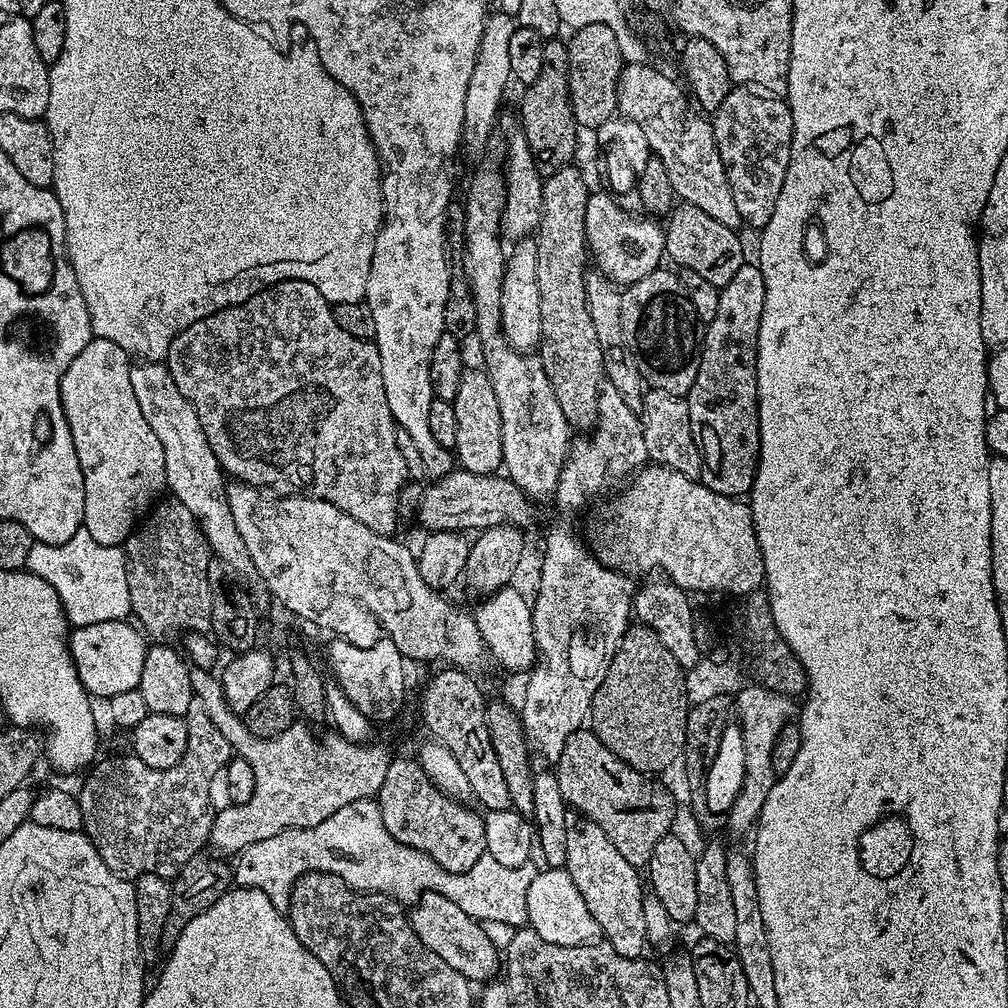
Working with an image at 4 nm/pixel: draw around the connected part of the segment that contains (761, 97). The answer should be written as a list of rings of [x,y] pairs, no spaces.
[[[736,84],[711,117],[710,134],[716,139],[716,152],[724,163],[741,221],[762,230],[770,222],[770,214],[774,214],[774,202],[782,190],[788,163],[792,161],[792,115],[787,99],[757,84]]]

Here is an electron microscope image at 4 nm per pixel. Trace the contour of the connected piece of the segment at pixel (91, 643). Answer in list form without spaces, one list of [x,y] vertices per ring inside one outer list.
[[[122,619],[82,624],[71,633],[70,651],[72,661],[76,664],[76,673],[84,683],[84,689],[93,697],[107,698],[122,694],[122,690],[140,686],[142,664],[149,645],[144,644],[145,633],[135,623],[128,623],[127,619]]]

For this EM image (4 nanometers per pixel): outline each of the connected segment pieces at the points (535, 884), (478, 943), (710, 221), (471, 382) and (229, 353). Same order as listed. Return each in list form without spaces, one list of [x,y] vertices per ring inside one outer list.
[[[545,867],[544,872],[533,875],[526,890],[526,906],[528,907],[528,924],[546,942],[554,946],[578,946],[590,944],[597,939],[598,929],[590,910],[586,910],[586,902],[582,902],[582,894],[574,886],[571,876],[564,868]]]
[[[429,892],[420,900],[419,904],[411,909],[410,919],[412,929],[418,934],[422,946],[426,946],[426,950],[438,954],[438,958],[442,958],[442,962],[446,962],[446,966],[454,966],[454,970],[461,972],[469,982],[491,981],[495,977],[492,975],[499,968],[501,971],[501,953],[484,933],[481,921],[466,914],[466,910],[462,910],[462,906],[450,902],[445,896],[439,896],[437,892]]]
[[[680,202],[673,207],[667,220],[664,228],[667,259],[672,259],[680,268],[689,268],[694,270],[694,274],[702,274],[702,278],[706,278],[706,282],[715,288],[724,288],[726,282],[730,282],[730,278],[734,278],[734,274],[738,274],[745,264],[744,244],[736,237],[737,229],[722,226],[722,222],[718,222],[718,218],[710,218],[706,210],[698,210],[698,206]]]
[[[468,366],[460,373],[458,394],[451,401],[454,414],[458,417],[458,442],[454,456],[463,471],[479,476],[491,476],[501,471],[504,462],[502,414],[498,414],[498,398],[494,398],[491,378],[488,377],[487,371],[477,368]]]
[[[279,280],[270,284],[229,308],[218,310],[182,330],[172,339],[168,348],[166,363],[174,378],[174,386],[182,390],[182,398],[194,406],[198,414],[198,422],[202,422],[202,430],[210,442],[210,450],[218,458],[220,467],[233,481],[247,484],[257,490],[273,488],[276,494],[296,494],[303,490],[318,500],[325,500],[338,510],[350,514],[362,526],[374,530],[380,536],[395,533],[396,515],[400,512],[400,491],[404,488],[406,473],[404,459],[398,450],[396,438],[396,419],[390,414],[390,406],[386,402],[386,386],[382,382],[382,358],[372,340],[356,338],[354,334],[346,334],[342,326],[338,326],[333,305],[310,282],[305,280]]]

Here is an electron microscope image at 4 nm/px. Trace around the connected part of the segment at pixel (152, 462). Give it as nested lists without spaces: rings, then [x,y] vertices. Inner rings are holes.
[[[98,336],[81,348],[60,374],[60,405],[74,438],[84,479],[83,527],[103,544],[117,546],[123,545],[137,527],[135,516],[143,513],[166,488],[164,447],[138,406],[134,385],[130,383],[132,366],[133,361],[122,346]]]

